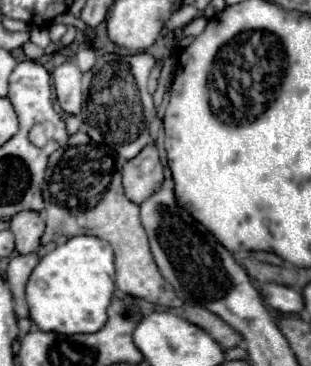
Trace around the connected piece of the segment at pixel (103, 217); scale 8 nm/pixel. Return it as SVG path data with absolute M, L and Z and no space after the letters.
M76 132L68 138L68 144L56 150L48 158L48 168L44 176L44 220L46 232L42 244L46 242L66 242L78 234L98 236L114 248L116 256L116 286L120 292L144 298L152 304L166 308L180 308L184 302L174 294L174 288L162 278L154 258L150 254L146 230L140 224L140 206L124 196L122 174L118 172L116 154L104 146L96 144L88 134Z

